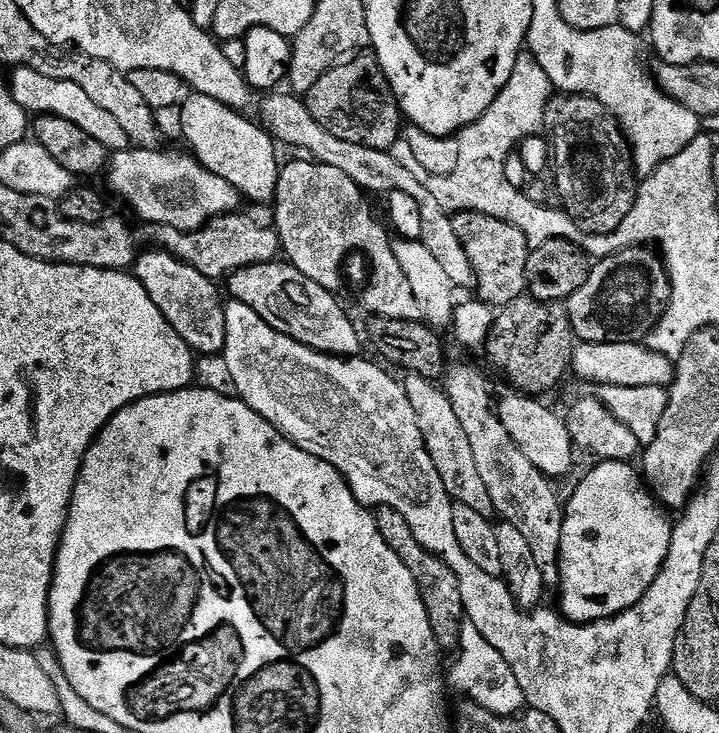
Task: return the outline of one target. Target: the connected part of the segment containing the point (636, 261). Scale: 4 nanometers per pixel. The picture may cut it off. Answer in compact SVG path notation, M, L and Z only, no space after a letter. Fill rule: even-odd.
M651 247L621 248L611 254L613 256L593 263L586 286L566 301L575 339L585 344L607 344L613 340L636 342L646 338L672 301L668 269Z

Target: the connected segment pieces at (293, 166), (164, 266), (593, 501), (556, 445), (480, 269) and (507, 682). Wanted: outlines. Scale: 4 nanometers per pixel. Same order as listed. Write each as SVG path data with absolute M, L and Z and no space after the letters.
M311 158L300 159L304 160L292 160L289 164L287 161L283 165L274 194L274 227L280 235L280 247L287 263L302 270L308 278L314 278L318 286L336 290L342 281L346 249L368 248L368 256L372 256L372 264L376 264L376 280L366 281L364 304L369 308L367 311L374 316L420 320L422 307L395 257L393 241L390 236L380 236L385 225L372 213L364 189L335 166Z
M163 250L151 251L139 253L134 265L134 275L140 279L142 286L146 286L148 292L164 292L164 300L159 301L162 314L193 353L201 352L204 356L219 357L228 337L224 313L226 300L225 297L220 297L220 292L216 289L219 287L213 280L194 270L194 266L184 264L170 253Z
M606 460L597 463L597 468L593 472L588 472L584 476L584 481L576 488L576 493L572 496L572 501L567 501L562 528L562 542L560 543L560 563L558 573L560 572L560 604L564 619L571 620L574 624L593 624L596 620L611 620L613 616L619 616L628 608L633 608L641 598L646 594L646 590L654 582L654 578L660 572L660 567L664 565L666 554L670 550L672 541L673 521L668 521L669 513L658 503L655 496L652 495L647 483L642 479L641 473L636 472L631 467L631 463L623 460Z
M515 390L509 391L509 396L499 397L498 411L500 421L510 434L510 438L534 462L536 469L549 478L564 476L572 468L572 452L574 445L572 436L568 433L567 423L556 412L551 412L546 405L540 404L539 399L533 398L527 394L521 394Z
M458 212L451 217L452 232L460 239L460 244L464 247L464 252L468 255L468 260L472 263L472 272L476 275L476 288L479 299L485 304L493 306L503 306L519 300L521 296L528 292L528 253L530 245L528 239L514 225L507 224L504 220L494 218L490 214L481 212Z
M462 632L457 647L459 654L454 662L454 686L458 691L466 694L471 703L490 710L496 716L513 716L523 711L527 697L517 675L486 638L475 632Z

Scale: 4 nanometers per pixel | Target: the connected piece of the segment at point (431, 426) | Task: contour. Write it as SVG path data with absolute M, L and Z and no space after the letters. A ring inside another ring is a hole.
M409 375L407 379L403 381L404 389L410 398L410 406L414 406L420 417L420 429L424 432L430 458L434 458L434 466L438 466L438 474L446 490L461 504L483 505L488 491L482 482L482 474L478 474L474 450L470 450L470 438L466 438L466 430L462 430L458 414L454 414L454 406L447 391L439 383L427 380L425 376Z

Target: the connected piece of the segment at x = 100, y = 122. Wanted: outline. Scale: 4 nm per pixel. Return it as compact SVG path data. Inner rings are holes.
M17 67L13 72L16 73L10 76L11 94L29 113L66 118L66 122L74 122L74 126L86 130L86 134L90 134L90 138L102 142L102 146L106 149L120 150L125 147L126 135L122 125L109 111L102 110L102 106L90 102L86 90L82 90L82 86L78 86L74 82L46 78L46 74L38 74L29 68Z

